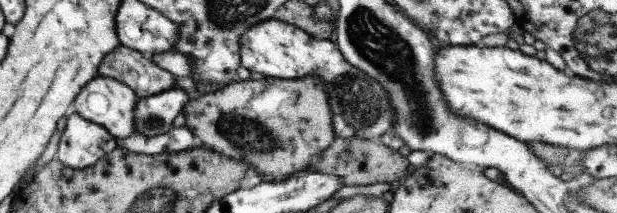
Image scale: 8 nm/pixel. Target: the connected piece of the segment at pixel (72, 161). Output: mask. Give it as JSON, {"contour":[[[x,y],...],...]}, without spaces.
{"contour":[[[72,110],[68,114],[66,127],[61,133],[56,159],[69,166],[70,169],[86,169],[88,166],[94,166],[96,162],[120,144],[106,128],[85,120],[80,114]]]}

